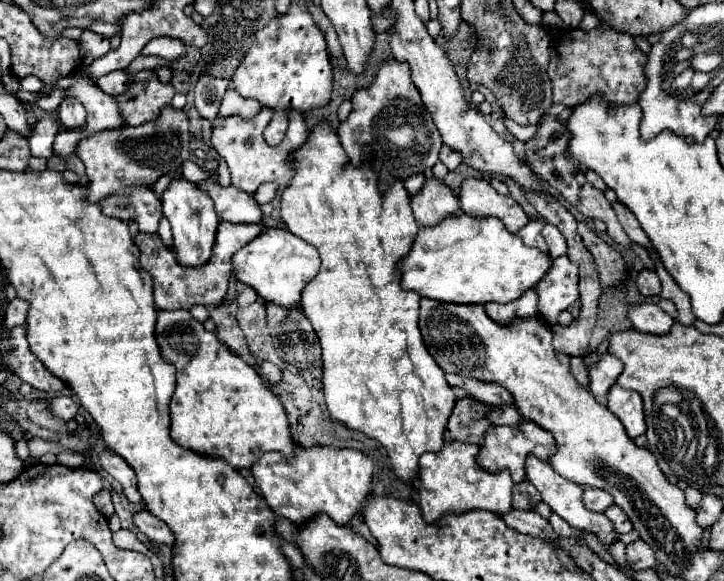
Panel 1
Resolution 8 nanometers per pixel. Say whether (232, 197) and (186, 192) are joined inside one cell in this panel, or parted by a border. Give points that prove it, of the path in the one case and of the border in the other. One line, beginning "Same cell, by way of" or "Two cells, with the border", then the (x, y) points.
Two cells, with the border (197, 183), (197, 187), (206, 191), (207, 195), (213, 200), (216, 214), (221, 221)

